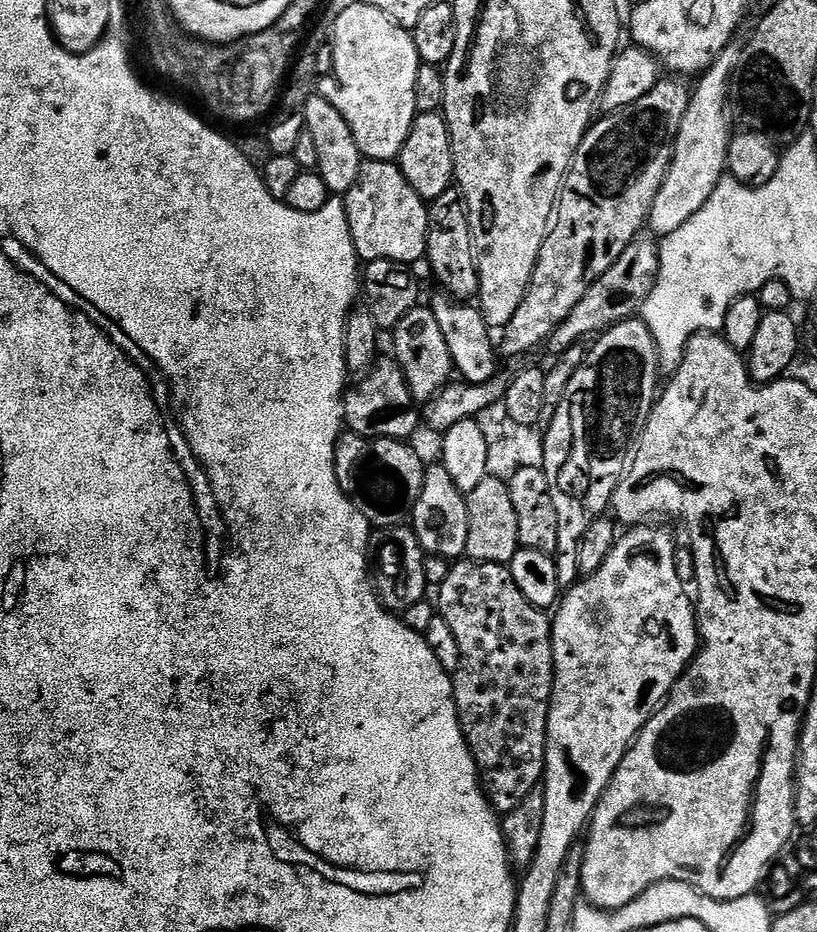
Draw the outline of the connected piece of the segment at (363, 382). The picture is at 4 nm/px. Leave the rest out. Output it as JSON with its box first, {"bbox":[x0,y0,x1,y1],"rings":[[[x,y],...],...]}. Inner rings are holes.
{"bbox":[344,359,422,441],"rings":[[[377,359],[367,373],[359,377],[357,388],[349,387],[344,393],[344,423],[347,431],[356,432],[369,441],[396,439],[411,441],[416,427],[422,424],[422,416],[415,412],[412,391],[395,359]]]}

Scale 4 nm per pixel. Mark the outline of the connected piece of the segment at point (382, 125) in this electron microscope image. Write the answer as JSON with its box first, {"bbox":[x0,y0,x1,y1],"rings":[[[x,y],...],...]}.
{"bbox":[326,2,420,160],"rings":[[[353,2],[350,10],[338,14],[330,28],[330,52],[332,48],[332,72],[336,75],[336,85],[326,92],[328,101],[346,118],[358,142],[361,157],[370,160],[391,160],[399,157],[402,146],[410,134],[410,126],[418,115],[414,106],[414,81],[418,78],[420,55],[412,41],[409,29],[396,23],[382,10],[367,2]]]}

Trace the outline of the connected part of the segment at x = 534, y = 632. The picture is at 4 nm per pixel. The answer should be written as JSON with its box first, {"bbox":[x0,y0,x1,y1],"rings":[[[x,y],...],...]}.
{"bbox":[438,558,554,814],"rings":[[[461,558],[452,564],[450,575],[446,582],[438,589],[440,604],[438,600],[438,615],[444,619],[446,626],[454,630],[454,638],[458,638],[458,650],[460,661],[458,670],[452,676],[452,689],[456,699],[456,712],[460,716],[460,729],[464,731],[464,737],[468,748],[472,751],[472,757],[476,763],[476,771],[480,777],[480,783],[489,804],[496,809],[497,813],[507,814],[530,794],[532,788],[537,787],[544,778],[544,763],[546,762],[546,726],[548,725],[548,707],[552,701],[552,683],[554,682],[554,654],[552,653],[552,621],[541,609],[526,602],[522,590],[518,590],[518,582],[514,582],[514,574],[511,567],[506,564],[495,564],[494,562],[478,562]]]}

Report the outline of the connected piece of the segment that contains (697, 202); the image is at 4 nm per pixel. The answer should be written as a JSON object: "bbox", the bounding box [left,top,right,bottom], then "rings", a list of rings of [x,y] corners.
{"bbox":[650,46,741,238],"rings":[[[729,46],[725,48],[716,57],[714,63],[708,67],[707,72],[695,81],[697,84],[694,84],[692,88],[690,106],[686,106],[682,126],[676,131],[674,137],[672,161],[668,167],[668,176],[662,182],[662,186],[658,190],[658,198],[652,207],[650,228],[657,232],[657,237],[663,238],[674,234],[674,230],[678,230],[678,226],[690,222],[690,218],[694,218],[694,214],[698,214],[698,210],[702,210],[702,206],[706,206],[710,194],[714,194],[718,182],[726,174],[730,139],[730,131],[728,132],[728,96],[730,100],[730,85],[733,83],[734,73],[737,71],[740,62],[740,54],[741,49],[739,47]]]}

